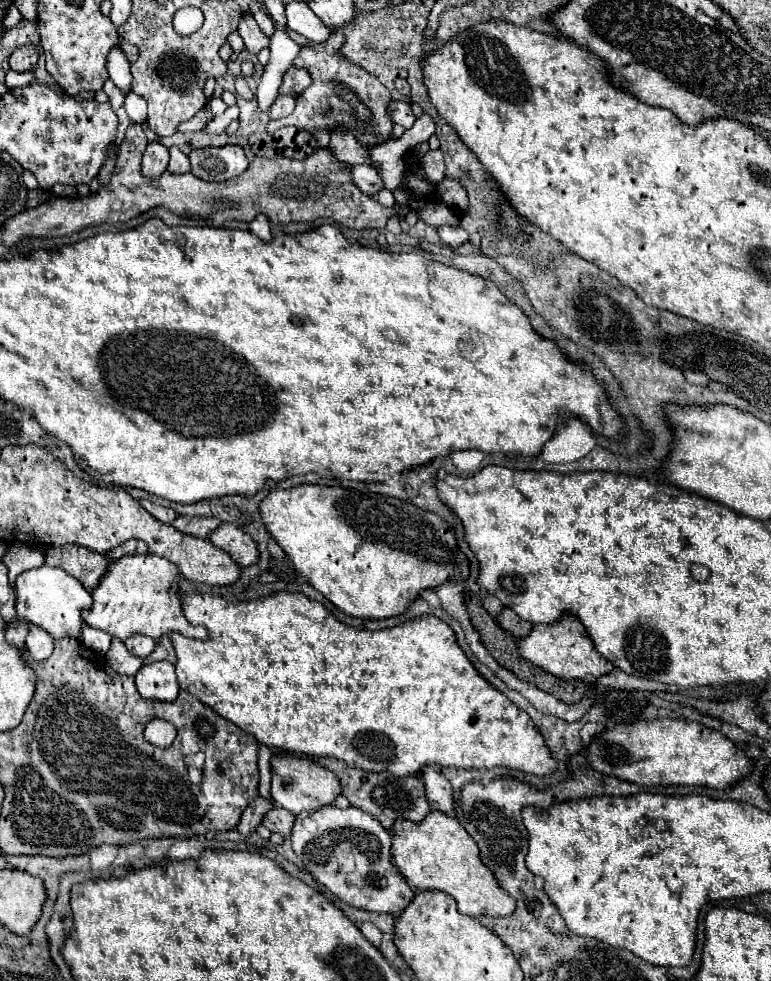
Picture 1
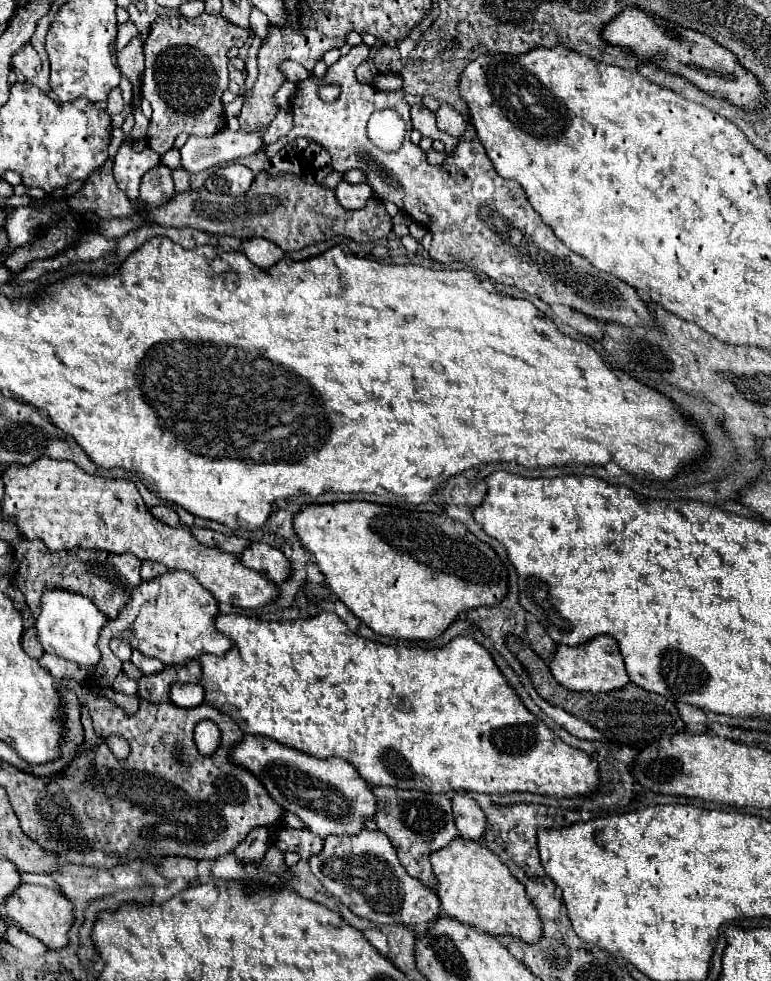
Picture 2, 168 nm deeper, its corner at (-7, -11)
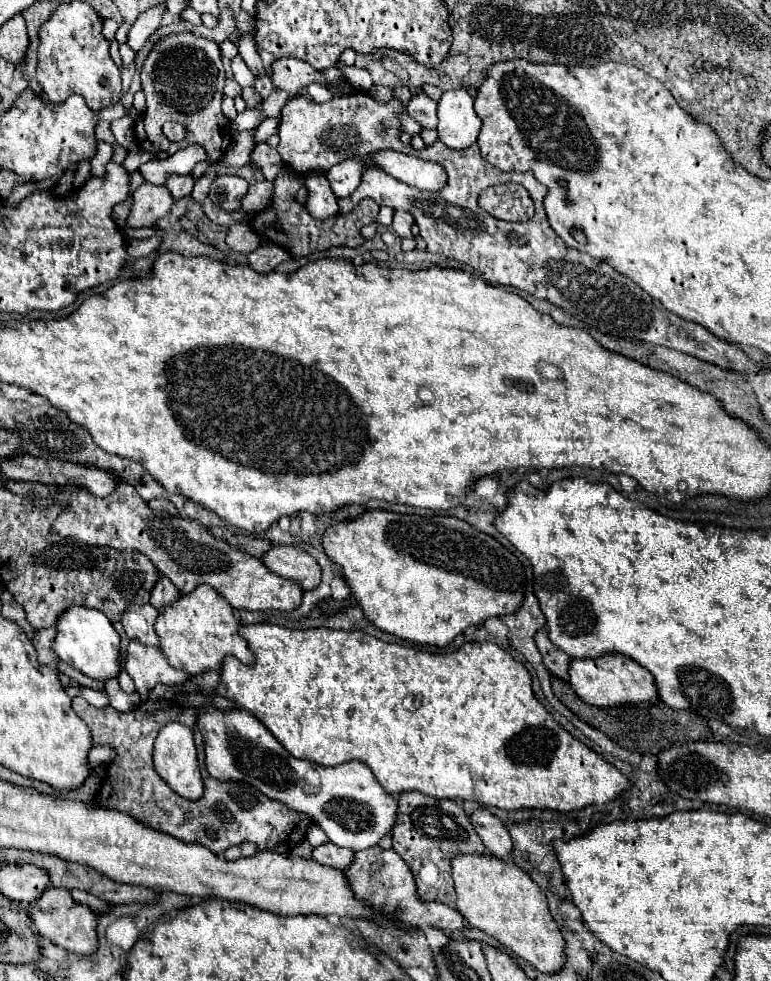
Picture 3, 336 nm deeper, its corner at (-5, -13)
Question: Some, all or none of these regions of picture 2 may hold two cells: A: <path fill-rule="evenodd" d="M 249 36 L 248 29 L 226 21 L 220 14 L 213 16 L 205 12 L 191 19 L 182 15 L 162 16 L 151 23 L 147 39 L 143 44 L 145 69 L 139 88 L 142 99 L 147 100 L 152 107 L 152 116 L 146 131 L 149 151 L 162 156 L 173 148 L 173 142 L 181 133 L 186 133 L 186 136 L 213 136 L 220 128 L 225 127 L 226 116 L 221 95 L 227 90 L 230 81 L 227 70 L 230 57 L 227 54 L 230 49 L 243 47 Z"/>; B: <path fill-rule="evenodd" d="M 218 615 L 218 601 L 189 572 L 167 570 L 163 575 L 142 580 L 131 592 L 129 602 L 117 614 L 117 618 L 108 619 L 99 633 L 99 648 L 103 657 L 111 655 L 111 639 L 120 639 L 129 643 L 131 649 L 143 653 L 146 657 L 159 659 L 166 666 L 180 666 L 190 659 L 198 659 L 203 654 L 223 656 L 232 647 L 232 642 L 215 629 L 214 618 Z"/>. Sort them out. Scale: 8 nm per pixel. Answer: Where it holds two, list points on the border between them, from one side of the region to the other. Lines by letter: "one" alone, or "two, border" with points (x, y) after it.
A: one
B: one

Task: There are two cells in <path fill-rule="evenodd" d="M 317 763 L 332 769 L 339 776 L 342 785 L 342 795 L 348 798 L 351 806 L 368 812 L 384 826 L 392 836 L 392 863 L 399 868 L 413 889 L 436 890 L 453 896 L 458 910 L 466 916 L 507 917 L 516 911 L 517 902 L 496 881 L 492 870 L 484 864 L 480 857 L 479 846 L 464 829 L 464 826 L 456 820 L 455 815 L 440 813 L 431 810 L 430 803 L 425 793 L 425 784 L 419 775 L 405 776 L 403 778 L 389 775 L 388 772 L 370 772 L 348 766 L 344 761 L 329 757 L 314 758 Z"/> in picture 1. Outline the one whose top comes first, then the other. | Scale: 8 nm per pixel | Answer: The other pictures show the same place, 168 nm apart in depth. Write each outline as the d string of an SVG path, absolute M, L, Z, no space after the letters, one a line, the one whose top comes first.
M315 757L314 759L317 763L332 769L332 772L339 776L343 789L342 795L348 798L351 806L372 814L389 833L393 833L398 820L403 819L418 824L431 812L425 793L425 784L419 775L400 778L389 775L388 772L370 772L355 766L348 766L344 761L329 757Z
M431 810L418 824L398 820L393 828L392 863L413 889L436 890L453 896L459 912L466 916L507 917L516 911L516 900L500 887L480 857L479 846L453 814Z

